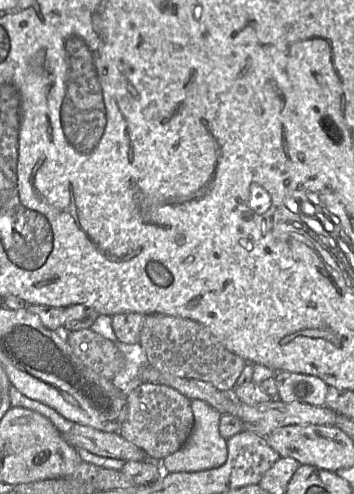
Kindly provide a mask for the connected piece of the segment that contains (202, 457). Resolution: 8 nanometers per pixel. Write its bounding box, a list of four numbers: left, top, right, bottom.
[161,400,227,474]

